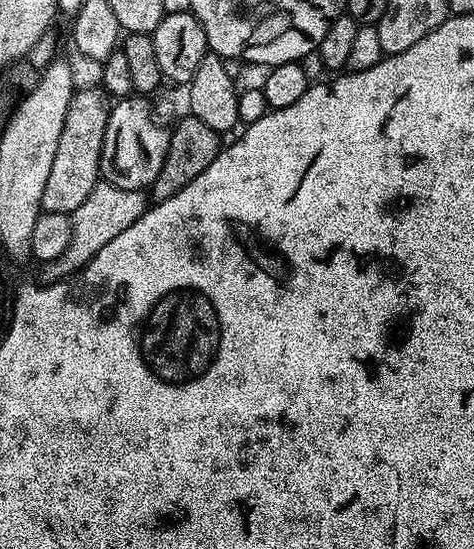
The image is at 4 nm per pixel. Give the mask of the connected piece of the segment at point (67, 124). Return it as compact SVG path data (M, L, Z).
M75 89L72 100L68 104L68 116L64 116L64 128L60 132L60 144L56 144L56 157L52 159L52 168L48 171L48 181L44 184L42 208L47 214L69 214L81 211L84 200L92 192L92 188L100 180L100 167L102 164L102 144L104 132L110 115L107 101L102 100L103 95L93 90Z

